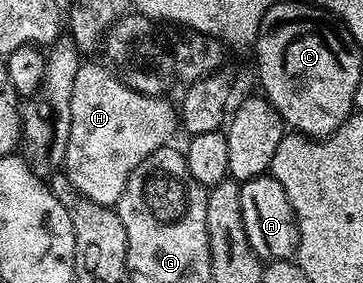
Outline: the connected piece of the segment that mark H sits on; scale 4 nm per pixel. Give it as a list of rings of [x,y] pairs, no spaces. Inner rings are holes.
[[[85,60],[78,67],[78,75],[74,75],[74,91],[70,91],[70,139],[66,147],[66,155],[64,156],[63,172],[67,173],[70,183],[76,188],[77,194],[85,201],[93,201],[99,205],[115,206],[117,199],[122,195],[122,191],[126,187],[126,179],[130,179],[130,175],[134,171],[134,167],[138,167],[138,163],[142,163],[154,151],[165,148],[169,144],[168,141],[172,137],[172,132],[178,129],[178,113],[168,101],[164,101],[163,96],[151,97],[145,93],[139,93],[137,89],[131,89],[123,80],[120,81],[107,69],[104,65],[95,65],[94,62]]]

